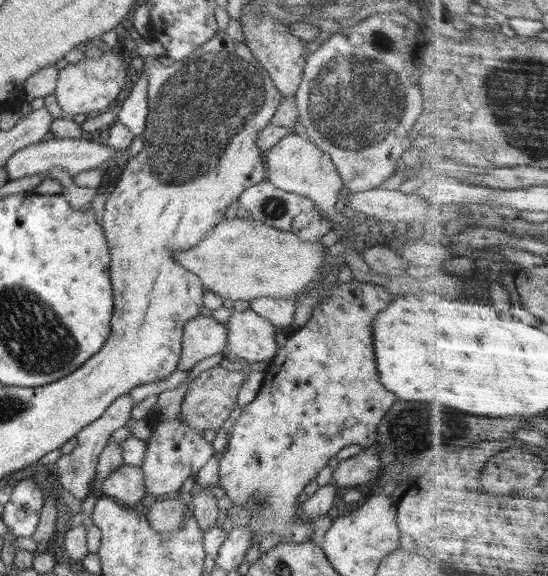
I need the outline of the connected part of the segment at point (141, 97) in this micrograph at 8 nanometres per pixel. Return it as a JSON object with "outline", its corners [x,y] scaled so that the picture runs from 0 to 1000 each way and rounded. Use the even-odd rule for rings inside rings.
{"outline":[[[263,120],[255,125],[255,137],[237,160],[237,167],[219,181],[214,201],[214,208],[230,217],[230,222],[245,233],[248,245],[255,236],[261,236],[266,207],[274,194],[268,184],[268,144],[270,122]]]}

